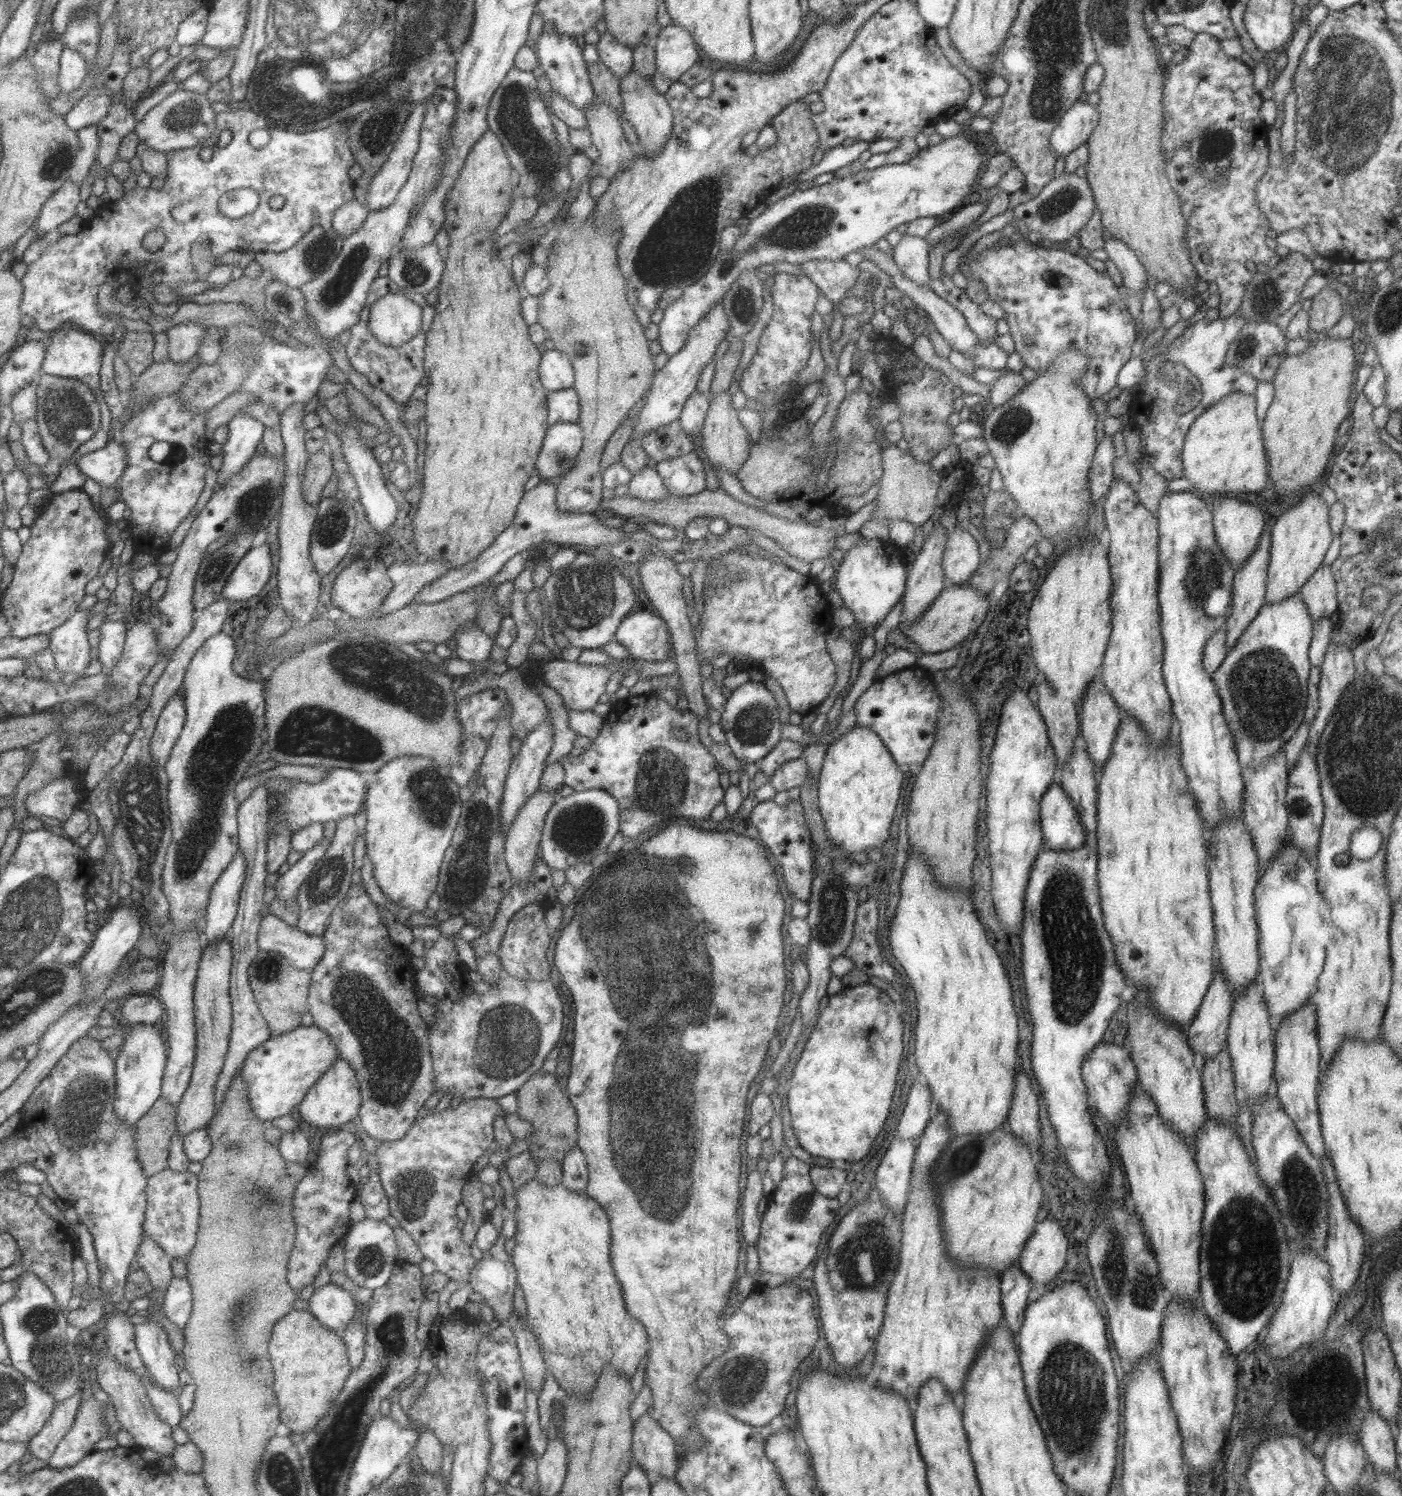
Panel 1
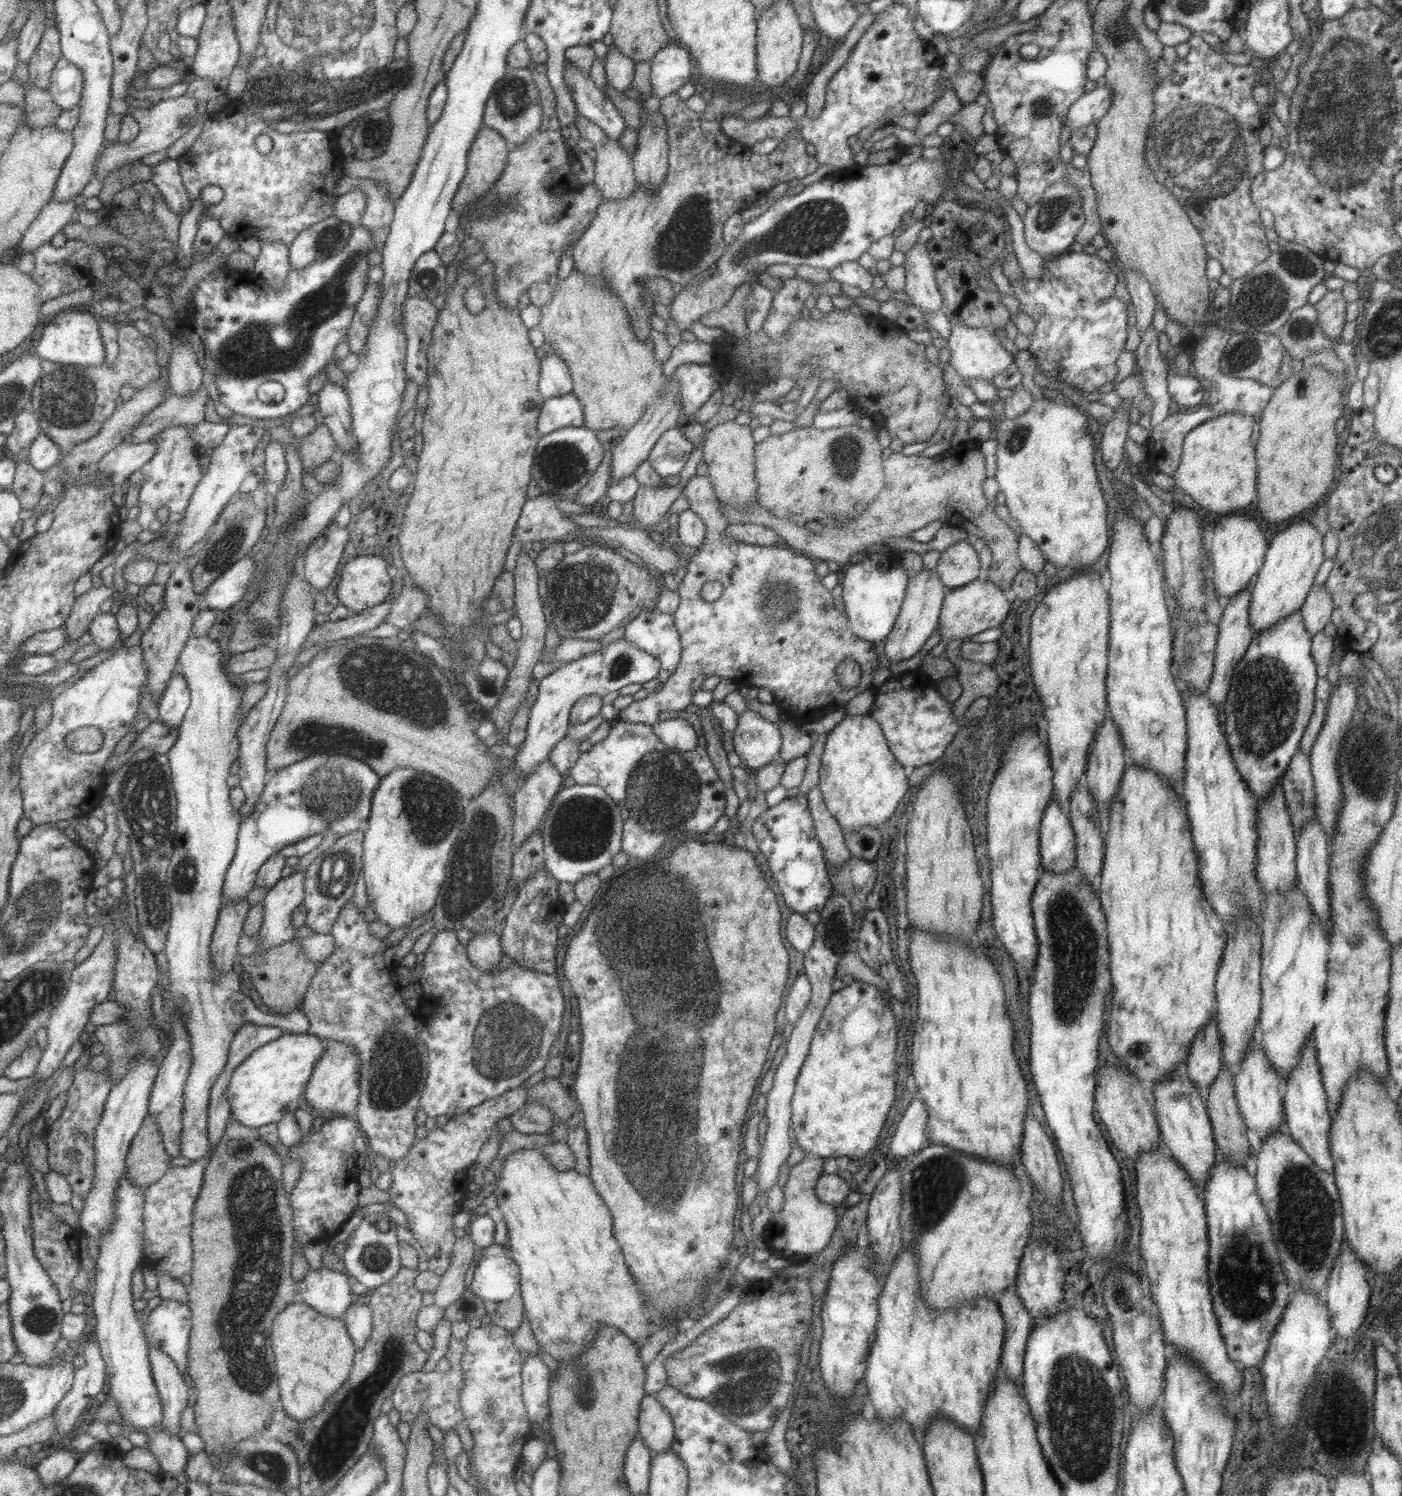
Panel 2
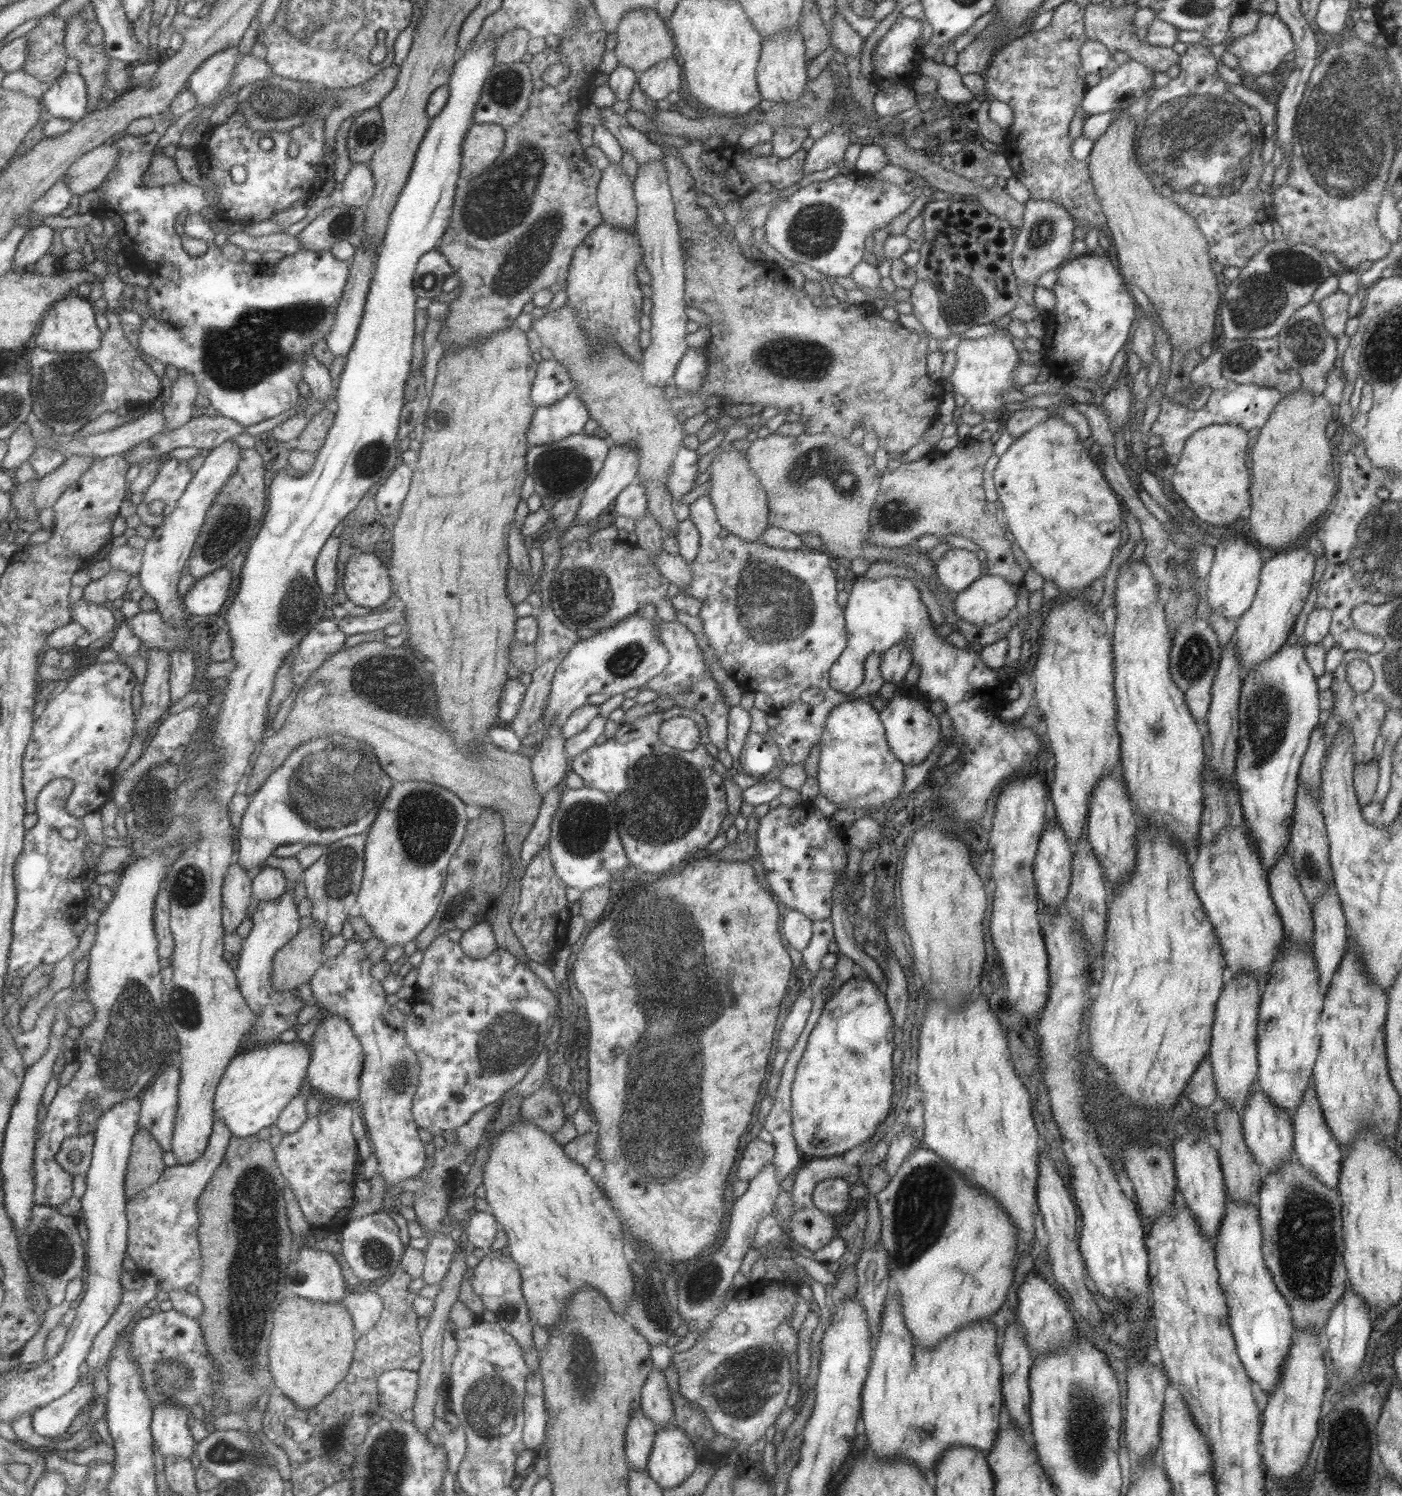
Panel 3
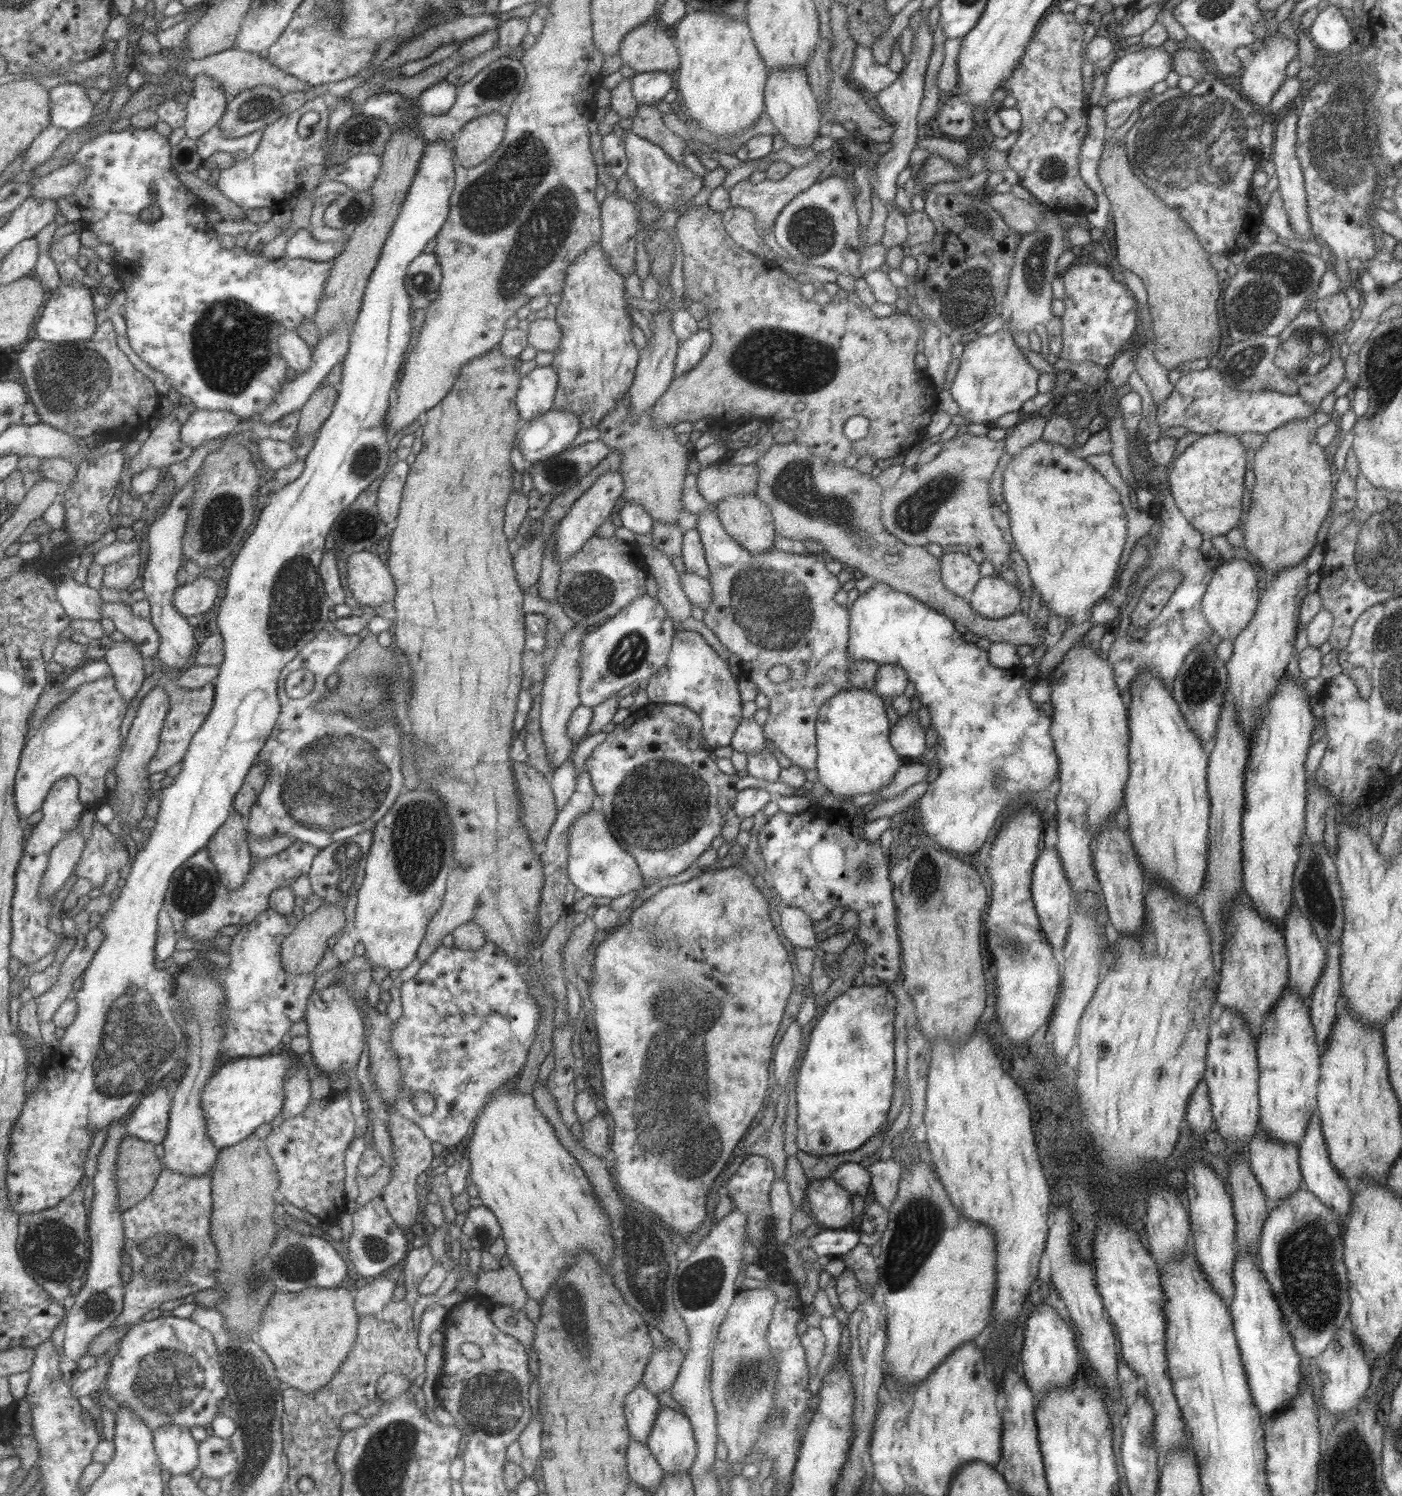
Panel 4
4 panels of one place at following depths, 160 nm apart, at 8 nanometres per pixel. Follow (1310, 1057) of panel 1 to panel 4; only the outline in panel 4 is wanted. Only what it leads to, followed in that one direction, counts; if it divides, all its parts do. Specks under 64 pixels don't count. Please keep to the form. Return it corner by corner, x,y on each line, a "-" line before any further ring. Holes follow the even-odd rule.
1313,1112
1307,1128
1305,1128
1305,1136
1298,1144
1298,1164
1301,1171
1303,1188
1311,1192
1319,1202
1325,1204
1326,1207
1332,1208
1339,1216
1339,1219
1345,1222
1349,1212
1352,1194
1349,1185
1342,1178
1339,1171
1329,1162
1329,1155
1323,1134
1321,1132
1318,1116

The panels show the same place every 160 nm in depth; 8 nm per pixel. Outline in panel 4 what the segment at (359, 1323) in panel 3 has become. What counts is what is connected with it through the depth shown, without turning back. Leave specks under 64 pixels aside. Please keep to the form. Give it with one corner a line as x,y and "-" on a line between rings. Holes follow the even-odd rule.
381,1277
358,1289
353,1289
355,1312
358,1316
379,1312
389,1302
397,1285
395,1281

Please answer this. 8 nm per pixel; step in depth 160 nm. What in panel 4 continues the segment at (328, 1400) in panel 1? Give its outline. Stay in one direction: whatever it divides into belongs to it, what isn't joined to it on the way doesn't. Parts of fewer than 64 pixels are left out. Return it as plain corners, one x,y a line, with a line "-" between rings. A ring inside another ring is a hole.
348,1285
341,1288
313,1286
299,1292
278,1291
264,1312
263,1324
257,1332
257,1341
272,1357
281,1382
287,1382
287,1386
302,1393
311,1393
324,1387
333,1378
352,1350
356,1339
359,1316
353,1308
353,1301
353,1289

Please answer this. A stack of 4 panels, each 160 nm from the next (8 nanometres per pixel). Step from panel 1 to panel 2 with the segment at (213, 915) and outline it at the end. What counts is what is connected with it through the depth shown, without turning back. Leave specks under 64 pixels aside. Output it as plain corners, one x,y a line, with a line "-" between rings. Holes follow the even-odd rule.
313,754
271,774
256,809
243,819
236,857
229,867
223,888
224,903
247,899
256,887
260,868
289,844
303,840
306,836
323,835
327,829
332,830
338,838
363,829
370,813
371,797
379,780
381,778
363,762
339,754

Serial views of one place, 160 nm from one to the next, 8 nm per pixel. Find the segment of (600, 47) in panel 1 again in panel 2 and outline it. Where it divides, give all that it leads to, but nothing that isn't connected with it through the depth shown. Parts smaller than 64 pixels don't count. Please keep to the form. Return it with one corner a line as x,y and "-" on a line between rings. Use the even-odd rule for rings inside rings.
609,45
604,59
607,82
619,92
629,89
632,86
634,63
634,60
625,56
615,45

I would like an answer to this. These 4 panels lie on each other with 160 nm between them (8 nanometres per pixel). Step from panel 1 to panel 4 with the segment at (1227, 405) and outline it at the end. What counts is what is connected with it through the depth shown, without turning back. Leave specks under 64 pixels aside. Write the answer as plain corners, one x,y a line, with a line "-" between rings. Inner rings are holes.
1215,431
1201,435
1174,459
1173,467
1164,473
1176,507
1189,524
1204,537
1225,535
1244,517
1241,511
1245,452
1236,434

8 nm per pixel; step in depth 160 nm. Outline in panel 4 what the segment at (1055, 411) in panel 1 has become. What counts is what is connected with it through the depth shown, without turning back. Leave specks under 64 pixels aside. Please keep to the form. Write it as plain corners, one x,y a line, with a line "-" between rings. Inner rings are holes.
1039,439
1037,442
1028,445
1027,448
1023,448
1021,452
1016,455
1010,456
1009,462
1002,470
1002,495
1003,500
1007,504
1007,516
1008,524
1010,526
1010,533
1012,534
1013,548
1017,549
1023,560
1026,562
1030,579
1032,580
1032,586
1039,594
1040,599
1047,602
1047,608
1050,609
1053,614
1059,615
1062,618
1069,620
1076,612
1089,612
1093,602
1099,600
1107,589
1113,585
1113,579
1115,578
1115,570
1117,570
1117,562
1119,562
1119,556
1123,552
1125,539
1127,536
1126,524
1127,519
1121,502
1121,494
1117,492
1114,486
1111,486
1103,476
1084,459
1075,456
1075,454
1069,452
1065,446
1059,444
1052,444
1051,442
1044,442

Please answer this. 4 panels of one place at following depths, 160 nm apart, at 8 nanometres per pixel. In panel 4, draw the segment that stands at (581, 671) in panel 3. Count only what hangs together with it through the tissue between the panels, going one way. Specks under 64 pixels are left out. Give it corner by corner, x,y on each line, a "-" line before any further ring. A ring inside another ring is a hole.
646,593
633,599
621,612
614,614
604,623
601,623
594,631
588,631
587,636
581,638
581,652
577,668
581,671
577,694
582,706
593,709
601,702
607,701
614,694
619,693
623,687
649,679
660,667
663,667
669,659
672,639
675,629
672,627
670,616
660,605
657,598
650,597

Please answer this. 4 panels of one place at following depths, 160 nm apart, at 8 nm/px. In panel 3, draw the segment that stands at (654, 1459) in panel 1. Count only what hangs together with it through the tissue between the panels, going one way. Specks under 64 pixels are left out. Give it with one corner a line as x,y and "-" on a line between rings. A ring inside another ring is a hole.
653,1368
640,1390
640,1407
643,1414
657,1429
673,1420
670,1389
665,1383
663,1370

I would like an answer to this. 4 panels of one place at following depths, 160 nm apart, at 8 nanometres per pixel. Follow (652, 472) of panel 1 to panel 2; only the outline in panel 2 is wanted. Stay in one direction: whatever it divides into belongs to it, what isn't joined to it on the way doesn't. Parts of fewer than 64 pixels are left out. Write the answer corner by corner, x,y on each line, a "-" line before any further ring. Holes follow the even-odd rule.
640,485
632,498
632,514
641,525
645,526
641,528
642,531
651,532
651,527
663,520
662,516
667,512
671,503
680,496
680,489
678,485
655,485
654,487

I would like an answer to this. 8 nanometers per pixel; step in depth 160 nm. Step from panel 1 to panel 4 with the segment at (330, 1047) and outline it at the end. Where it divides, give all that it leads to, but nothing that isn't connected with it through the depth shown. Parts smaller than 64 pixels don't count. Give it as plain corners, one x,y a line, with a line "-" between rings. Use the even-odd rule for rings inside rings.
274,1051
269,1055
230,1059
216,1072
205,1087
202,1105
208,1117
209,1136
217,1149
249,1140
255,1130
281,1114
287,1096
285,1083
294,1063
295,1058
292,1060
289,1054

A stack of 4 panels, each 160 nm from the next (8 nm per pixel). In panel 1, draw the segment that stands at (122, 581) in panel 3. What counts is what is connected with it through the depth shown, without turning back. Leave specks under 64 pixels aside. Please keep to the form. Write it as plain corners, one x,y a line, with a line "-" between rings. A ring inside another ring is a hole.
89,609
77,611
65,624
50,633
50,650
55,654
56,668
62,676
75,673
81,677
94,659
87,632
90,618

